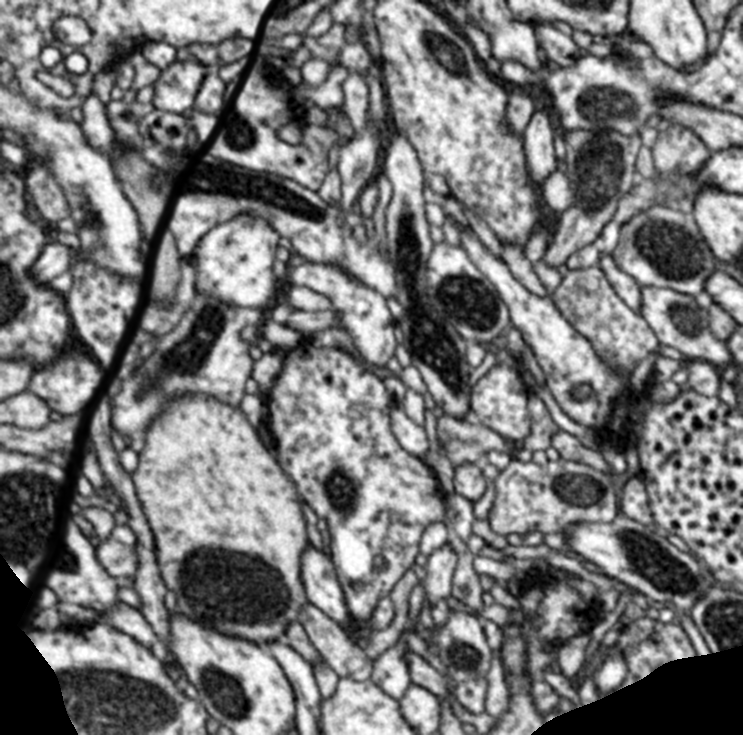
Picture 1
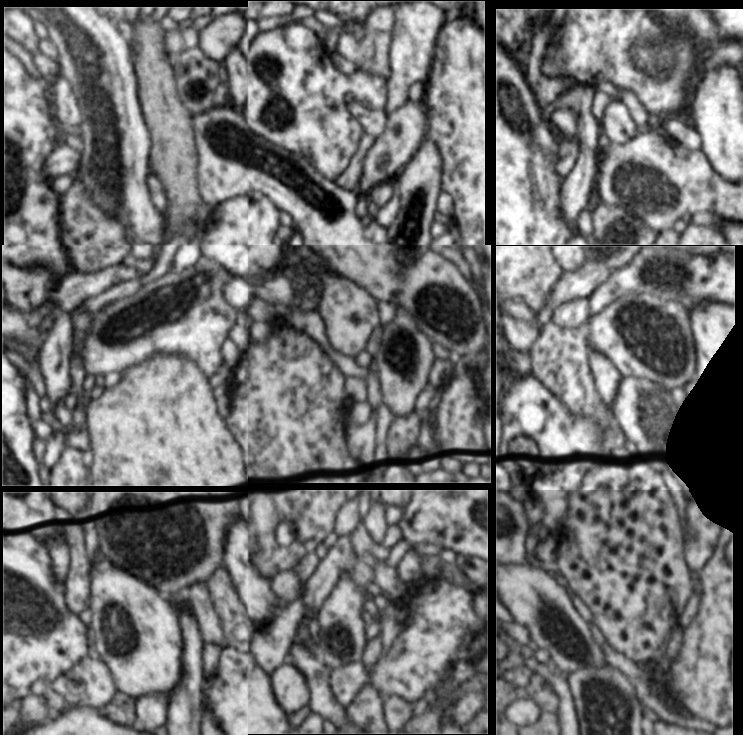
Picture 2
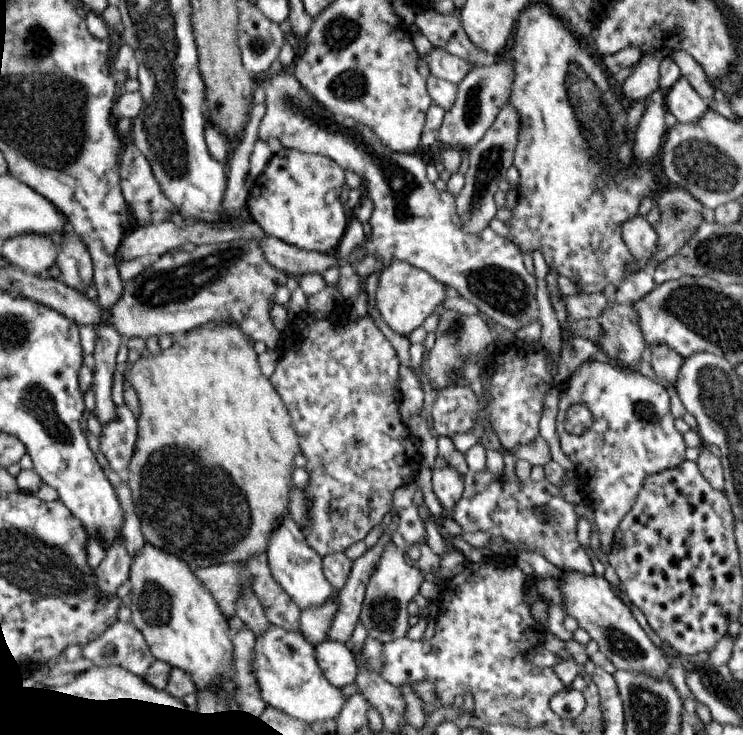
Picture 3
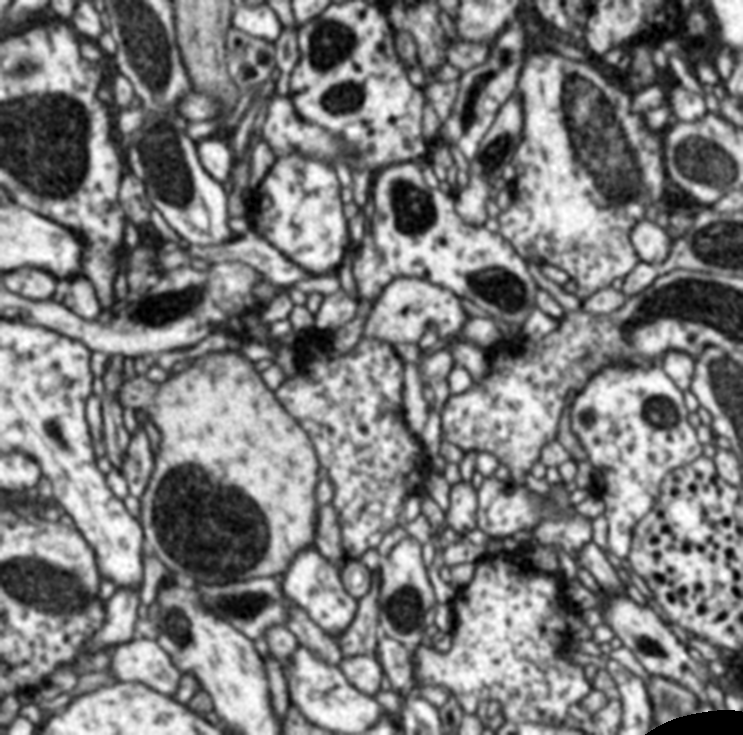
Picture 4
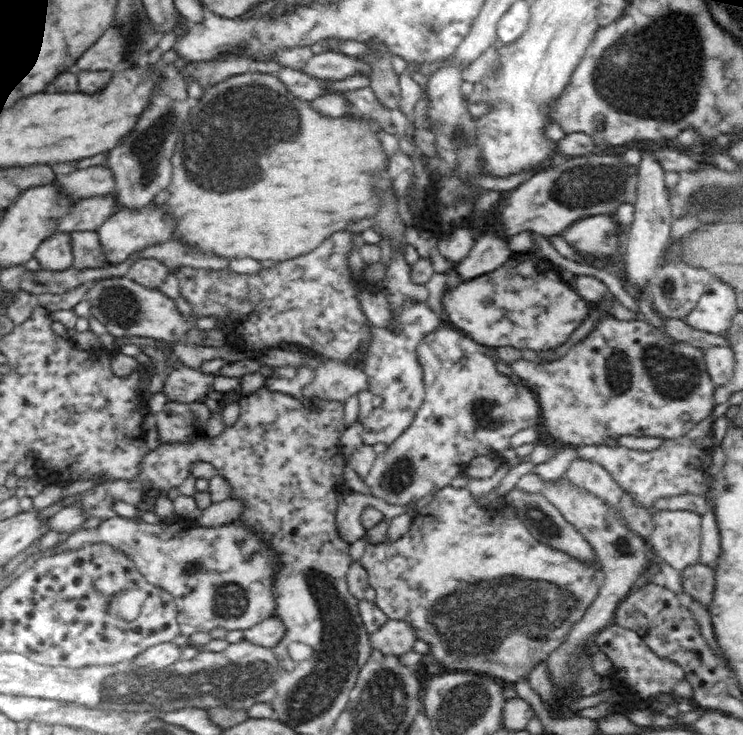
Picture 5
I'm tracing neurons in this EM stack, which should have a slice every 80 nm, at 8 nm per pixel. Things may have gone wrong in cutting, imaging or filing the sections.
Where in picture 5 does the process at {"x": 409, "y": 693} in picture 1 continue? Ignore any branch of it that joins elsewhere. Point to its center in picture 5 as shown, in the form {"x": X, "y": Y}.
{"x": 54, "y": 255}

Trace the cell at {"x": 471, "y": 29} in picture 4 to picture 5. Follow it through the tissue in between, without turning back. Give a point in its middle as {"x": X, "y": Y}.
{"x": 675, "y": 539}

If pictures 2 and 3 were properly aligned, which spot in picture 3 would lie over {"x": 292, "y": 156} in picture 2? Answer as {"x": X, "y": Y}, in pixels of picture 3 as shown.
{"x": 363, "y": 123}

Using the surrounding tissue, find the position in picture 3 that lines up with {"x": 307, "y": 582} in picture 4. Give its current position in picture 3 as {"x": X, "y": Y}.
{"x": 290, "y": 570}

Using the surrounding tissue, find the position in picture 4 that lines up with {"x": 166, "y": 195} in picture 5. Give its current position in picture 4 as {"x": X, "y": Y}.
{"x": 284, "y": 581}

